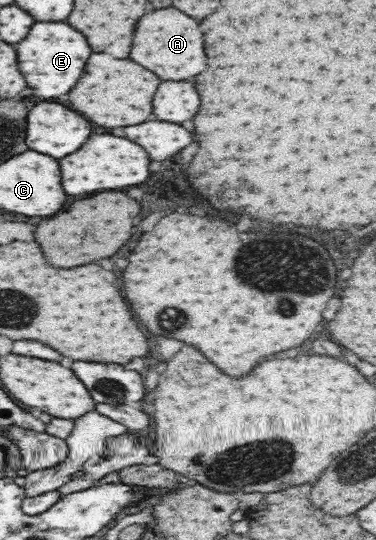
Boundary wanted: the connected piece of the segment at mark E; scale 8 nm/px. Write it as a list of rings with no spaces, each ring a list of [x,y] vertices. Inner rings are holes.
[[[34,23],[28,37],[16,45],[16,53],[20,73],[40,99],[56,99],[68,93],[84,73],[84,65],[90,55],[84,37],[64,23]]]

